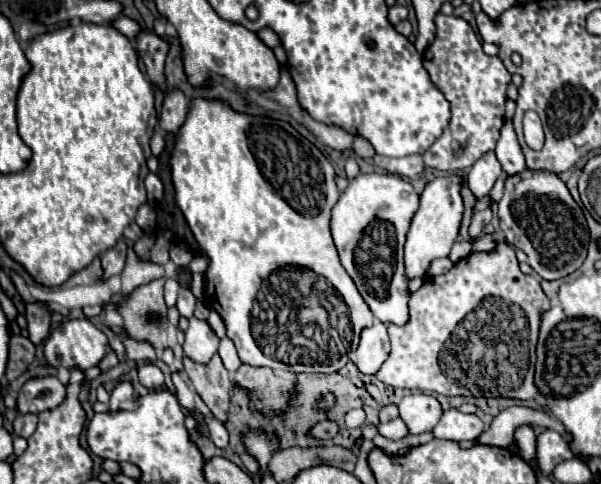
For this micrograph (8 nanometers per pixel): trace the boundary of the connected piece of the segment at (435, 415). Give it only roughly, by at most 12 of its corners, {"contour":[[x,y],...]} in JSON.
{"contour":[[422,392],[404,396],[398,408],[410,434],[432,432],[440,402]]}

